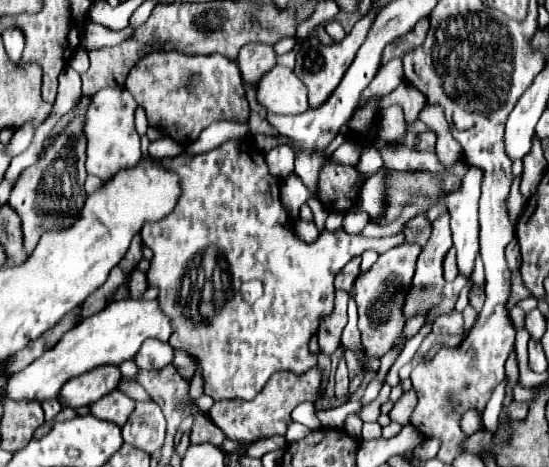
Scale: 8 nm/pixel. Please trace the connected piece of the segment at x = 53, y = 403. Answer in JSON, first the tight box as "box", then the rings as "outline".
{"box":[42,399,62,421],"outline":[[[46,399],[46,401],[42,401],[42,409],[46,413],[46,421],[52,421],[62,411],[58,399]]]}

